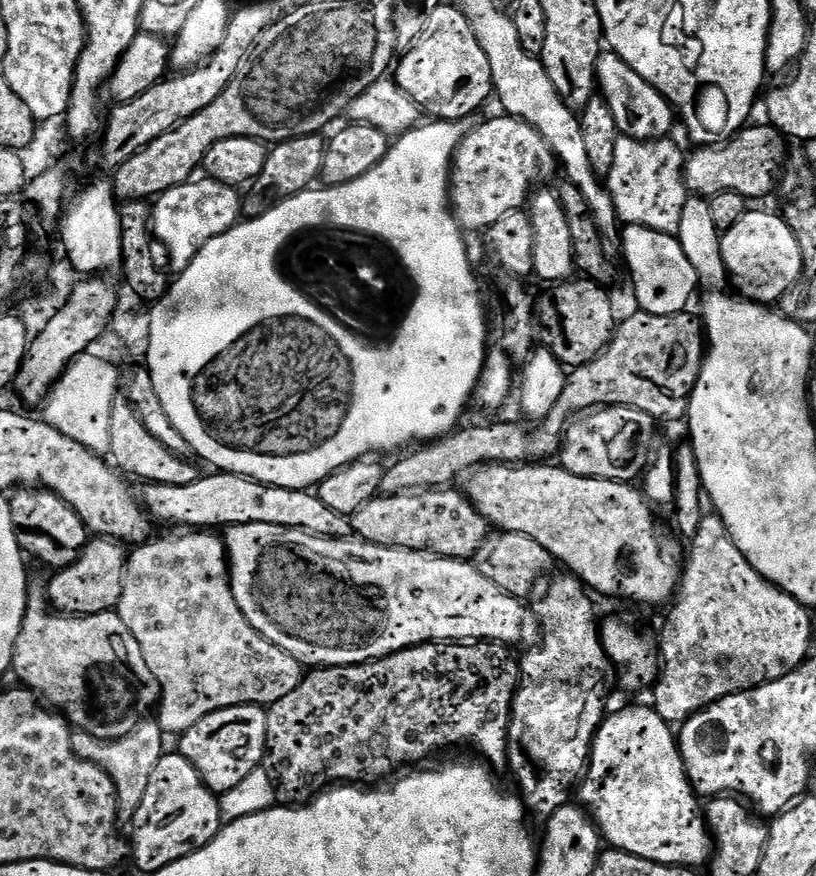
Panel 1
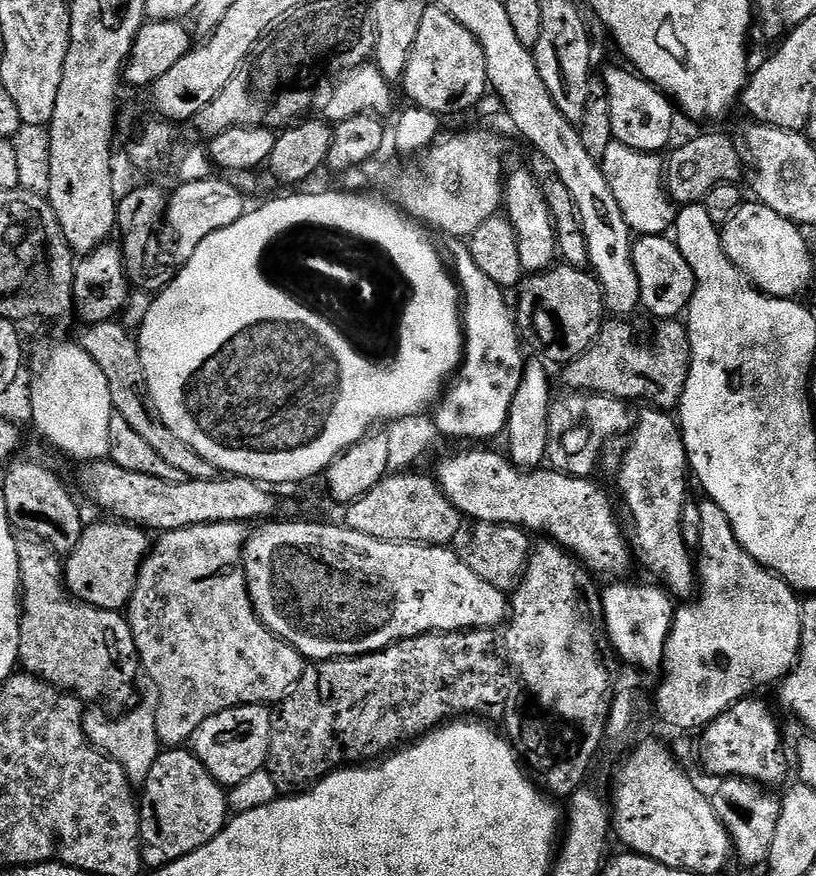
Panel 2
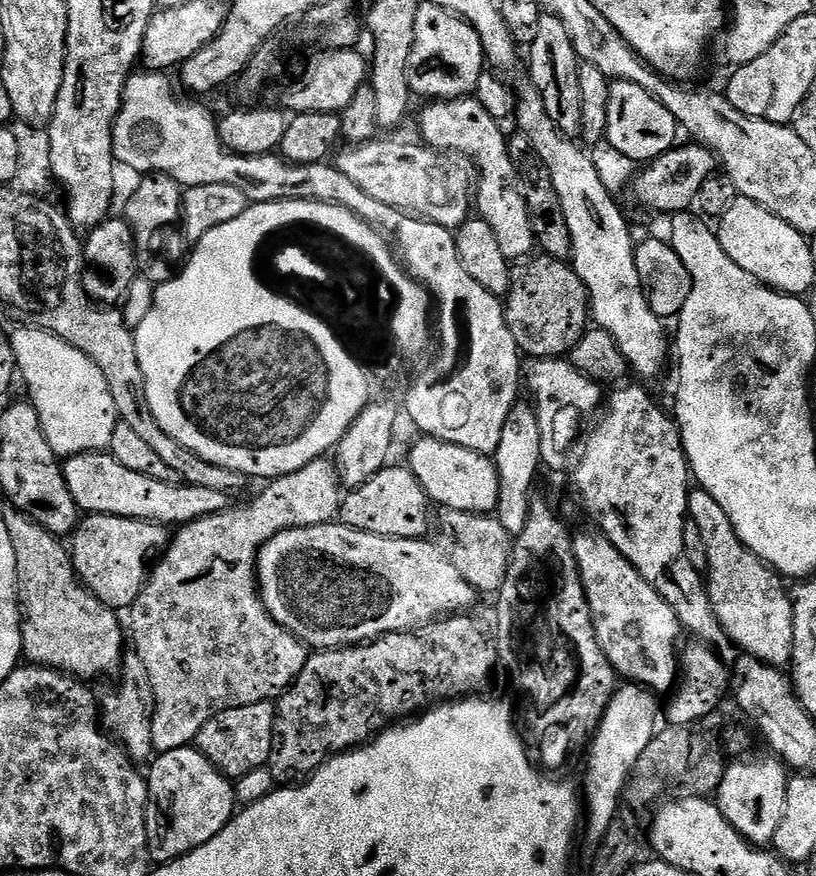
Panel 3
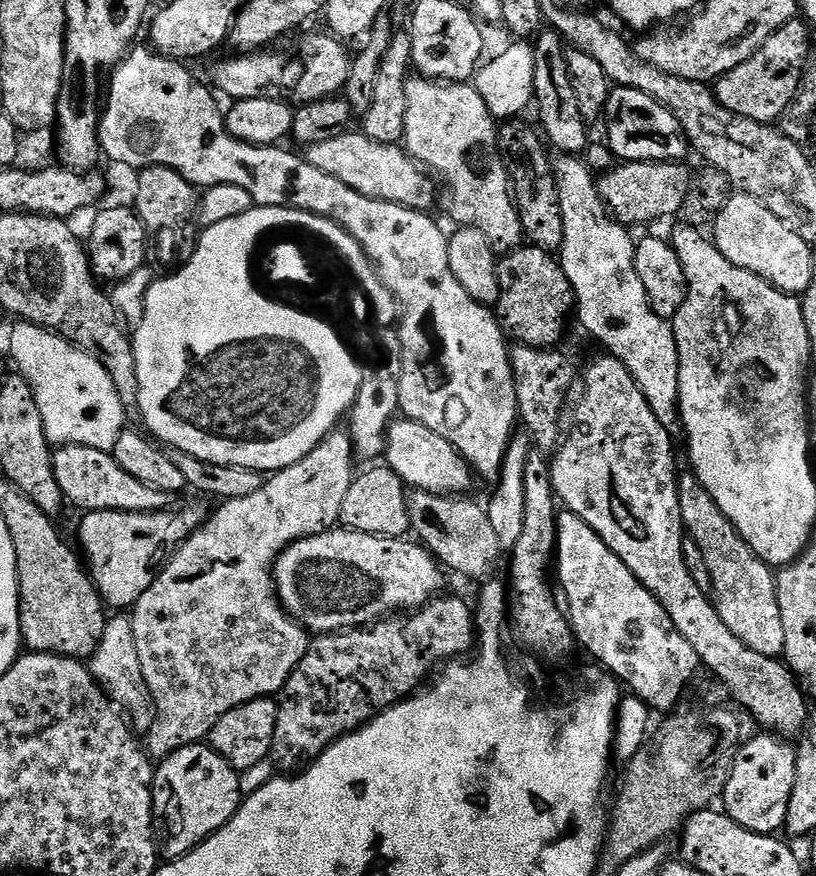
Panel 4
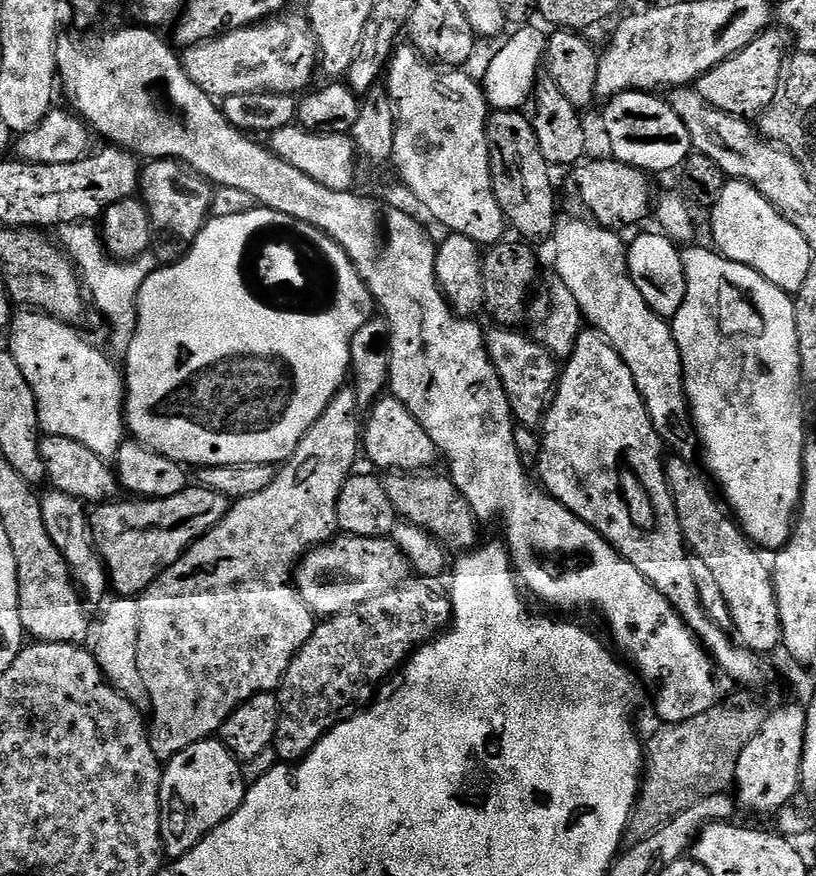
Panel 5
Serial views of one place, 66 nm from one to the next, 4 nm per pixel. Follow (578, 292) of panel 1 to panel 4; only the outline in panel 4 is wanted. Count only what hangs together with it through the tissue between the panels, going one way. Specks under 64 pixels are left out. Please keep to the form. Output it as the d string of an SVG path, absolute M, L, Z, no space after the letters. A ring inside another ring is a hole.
M521 246L501 255L496 265L500 296L494 311L500 327L515 343L530 348L556 348L564 336L568 315L573 315L576 295L562 270L559 259L553 253Z

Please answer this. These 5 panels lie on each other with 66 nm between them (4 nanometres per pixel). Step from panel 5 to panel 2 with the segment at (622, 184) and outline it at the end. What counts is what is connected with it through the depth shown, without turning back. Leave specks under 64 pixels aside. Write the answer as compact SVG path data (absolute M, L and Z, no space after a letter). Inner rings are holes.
M708 132L688 140L672 157L666 160L666 187L669 197L677 205L701 203L716 184L734 184L745 175L741 149L728 136Z

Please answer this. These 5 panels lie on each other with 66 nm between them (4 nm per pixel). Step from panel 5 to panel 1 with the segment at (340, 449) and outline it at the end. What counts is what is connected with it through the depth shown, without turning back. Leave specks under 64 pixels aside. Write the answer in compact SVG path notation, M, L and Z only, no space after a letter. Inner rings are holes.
M188 530L180 535L184 536L152 538L128 552L118 609L122 622L126 622L126 630L130 630L142 646L142 658L146 658L146 666L150 666L150 674L160 683L158 723L166 734L182 734L202 722L206 714L230 706L277 704L298 687L302 679L300 661L262 638L262 634L246 622L246 614L238 610L228 577L228 552L223 539L208 530Z

